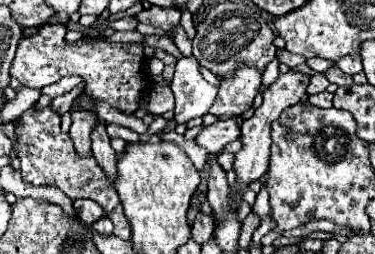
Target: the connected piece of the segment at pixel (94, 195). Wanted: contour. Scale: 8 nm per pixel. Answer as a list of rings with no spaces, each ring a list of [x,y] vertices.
[[[45,107],[41,111],[29,109],[23,113],[21,127],[17,129],[19,135],[19,161],[21,161],[21,175],[25,181],[33,185],[57,185],[69,199],[93,199],[97,201],[105,213],[113,211],[113,207],[119,203],[119,195],[115,187],[109,183],[105,173],[99,169],[97,161],[93,157],[81,157],[73,149],[73,141],[67,133],[59,127],[59,115],[51,111],[51,107]]]

